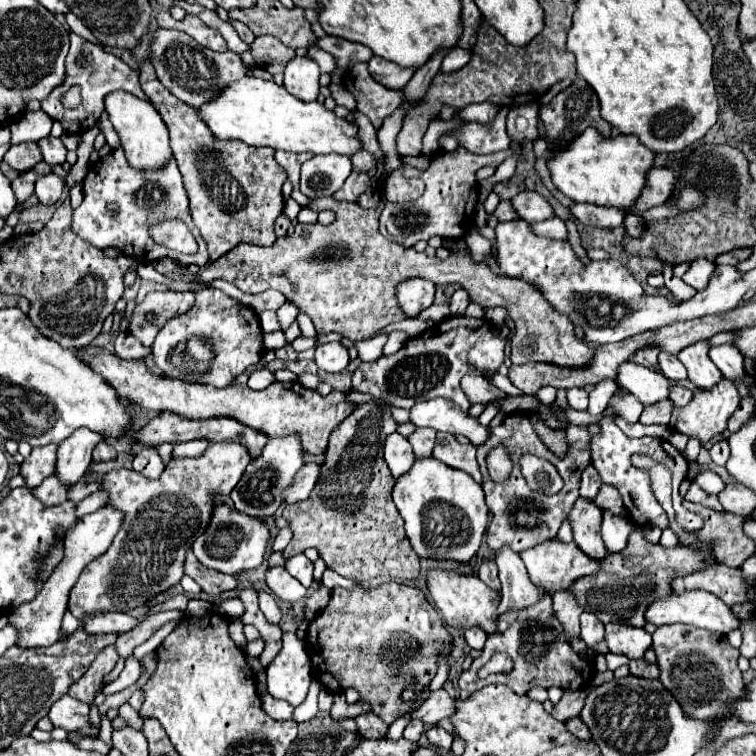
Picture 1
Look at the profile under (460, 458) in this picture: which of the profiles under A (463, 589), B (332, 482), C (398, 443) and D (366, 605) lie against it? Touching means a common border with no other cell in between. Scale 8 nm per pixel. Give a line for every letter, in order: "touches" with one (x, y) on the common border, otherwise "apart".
A: apart
B: apart
C: apart
D: apart

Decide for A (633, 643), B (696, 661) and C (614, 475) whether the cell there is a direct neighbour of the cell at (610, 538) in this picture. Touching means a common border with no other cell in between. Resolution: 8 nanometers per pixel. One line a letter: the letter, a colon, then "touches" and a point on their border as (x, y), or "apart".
A: apart
B: apart
C: touches (629, 519)

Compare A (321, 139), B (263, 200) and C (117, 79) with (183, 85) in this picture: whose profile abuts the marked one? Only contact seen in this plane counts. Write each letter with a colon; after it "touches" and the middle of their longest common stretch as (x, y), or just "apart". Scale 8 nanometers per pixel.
A: touches (221, 88)
B: touches (166, 87)
C: apart

